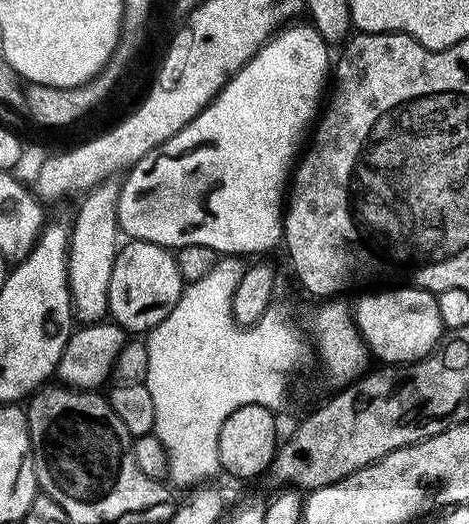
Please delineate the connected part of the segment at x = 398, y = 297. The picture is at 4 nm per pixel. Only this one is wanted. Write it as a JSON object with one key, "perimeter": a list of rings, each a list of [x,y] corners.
{"perimeter":[[[391,286],[392,288],[388,290],[378,290],[370,294],[364,295],[357,304],[354,304],[354,319],[358,326],[358,330],[361,332],[361,336],[366,342],[366,347],[370,351],[371,355],[378,359],[380,358],[381,363],[384,364],[409,364],[414,361],[418,361],[421,358],[425,358],[431,353],[438,345],[439,342],[443,339],[444,336],[444,327],[442,321],[440,320],[440,310],[437,300],[437,295],[434,295],[428,290],[420,289],[418,287],[407,287],[407,286]]]}

